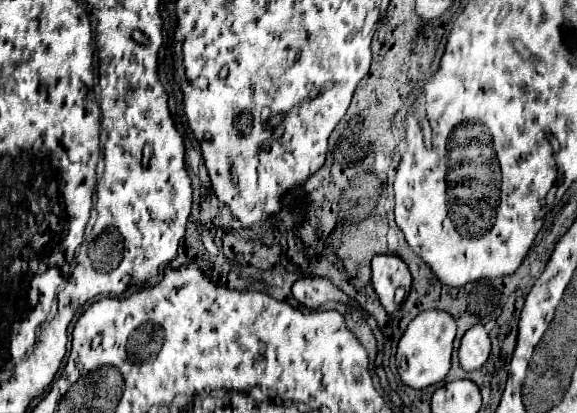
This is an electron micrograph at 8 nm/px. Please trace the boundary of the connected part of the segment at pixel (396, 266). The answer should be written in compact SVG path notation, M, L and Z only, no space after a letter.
M376 253L372 259L372 283L380 297L380 303L388 313L394 313L400 307L400 303L394 299L394 293L400 285L408 289L412 275L402 257L392 253Z

